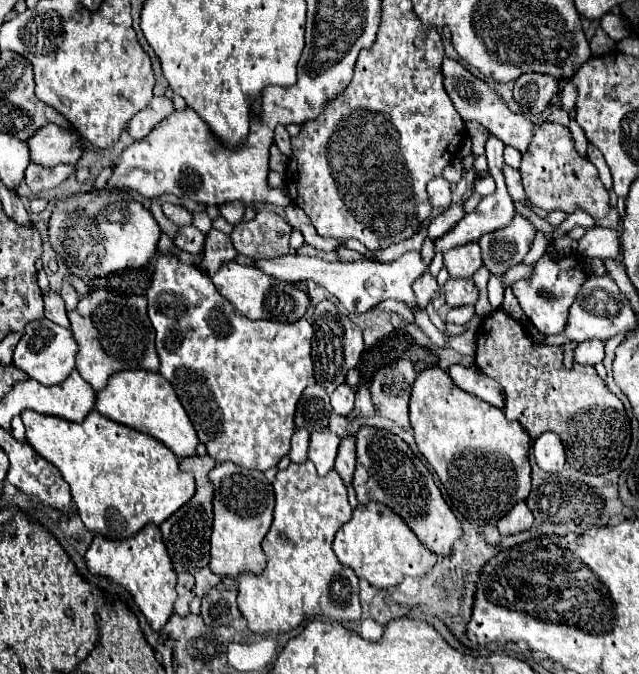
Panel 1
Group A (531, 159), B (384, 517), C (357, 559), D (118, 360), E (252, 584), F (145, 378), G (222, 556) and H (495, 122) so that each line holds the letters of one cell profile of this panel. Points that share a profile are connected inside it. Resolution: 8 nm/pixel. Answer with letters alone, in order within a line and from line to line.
A
B C
D
E
F
G
H

